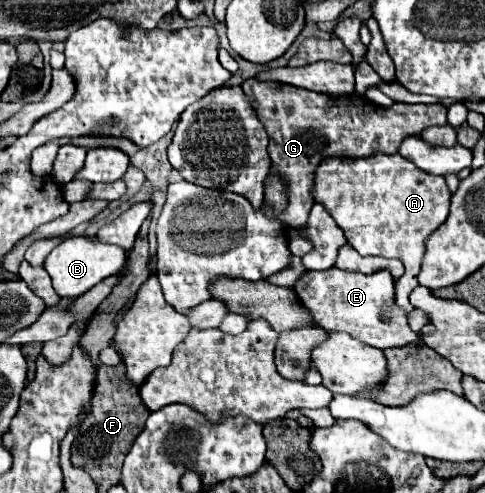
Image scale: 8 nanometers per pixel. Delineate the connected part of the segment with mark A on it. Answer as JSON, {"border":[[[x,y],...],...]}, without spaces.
{"border":[[[374,154],[372,158],[358,158],[356,162],[340,162],[340,158],[328,158],[328,162],[322,162],[316,170],[316,184],[312,194],[316,202],[324,202],[324,206],[328,206],[328,212],[344,230],[348,244],[352,244],[358,250],[358,254],[400,258],[404,262],[406,272],[404,278],[400,278],[400,288],[396,290],[396,304],[404,312],[412,312],[414,306],[410,304],[408,296],[412,288],[418,286],[416,276],[420,272],[424,240],[448,218],[450,196],[444,178],[424,174],[420,168],[412,166],[412,162],[400,158],[398,154]]]}

